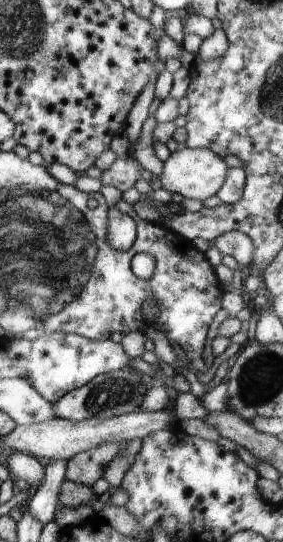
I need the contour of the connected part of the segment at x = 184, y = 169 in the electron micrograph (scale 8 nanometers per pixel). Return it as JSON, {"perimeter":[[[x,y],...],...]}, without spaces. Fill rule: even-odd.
{"perimeter":[[[183,146],[164,162],[163,171],[158,176],[163,187],[173,194],[181,194],[183,198],[195,198],[204,201],[209,196],[216,195],[226,182],[230,167],[225,157],[213,152],[210,148],[191,148]]]}

